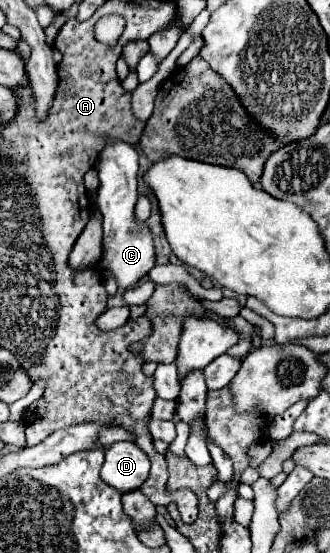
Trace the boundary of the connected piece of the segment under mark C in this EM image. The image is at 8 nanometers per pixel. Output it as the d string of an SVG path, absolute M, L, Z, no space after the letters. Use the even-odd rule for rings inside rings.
M123 141L109 143L99 155L99 191L97 209L103 215L103 257L101 267L111 271L119 289L133 289L155 267L155 243L147 221L135 219L137 203L137 151Z

